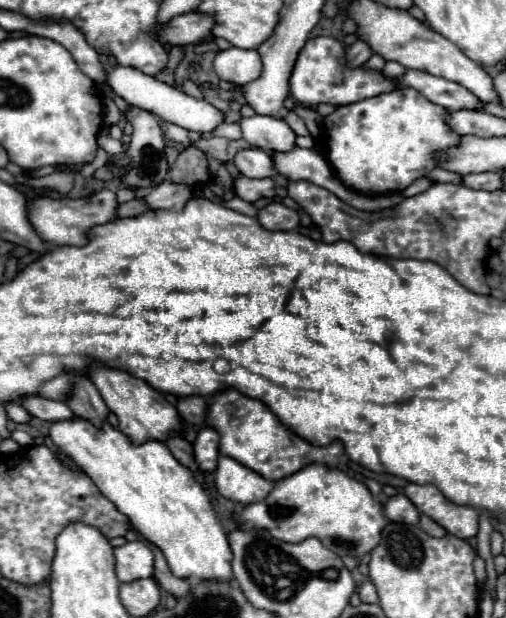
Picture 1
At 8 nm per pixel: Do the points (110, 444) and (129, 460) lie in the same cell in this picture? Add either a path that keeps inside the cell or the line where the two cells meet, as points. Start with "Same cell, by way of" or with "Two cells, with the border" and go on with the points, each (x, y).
Same cell, by way of (121, 458)

